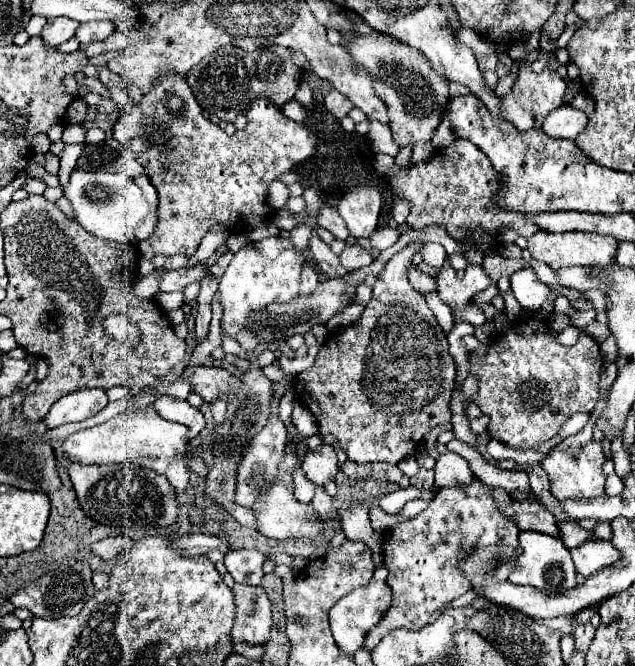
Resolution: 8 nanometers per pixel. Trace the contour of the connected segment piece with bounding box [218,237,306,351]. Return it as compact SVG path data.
M286 237L260 239L234 253L232 263L226 267L218 285L218 297L224 309L222 331L234 337L244 351L256 349L258 337L254 333L254 313L264 309L268 303L284 303L296 297L300 285L300 269L304 267L304 263L304 257L296 255L292 243Z

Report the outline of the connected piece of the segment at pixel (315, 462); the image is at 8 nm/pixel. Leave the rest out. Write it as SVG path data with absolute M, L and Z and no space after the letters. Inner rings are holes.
M324 443L316 449L308 449L308 453L302 461L302 469L304 469L306 477L314 483L324 485L326 481L332 481L338 471L338 459L336 459L334 447Z

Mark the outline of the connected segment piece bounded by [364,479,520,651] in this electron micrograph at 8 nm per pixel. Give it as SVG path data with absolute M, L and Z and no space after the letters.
M472 479L466 487L442 487L426 511L414 519L396 523L392 529L384 531L384 563L390 571L386 583L392 589L392 605L368 635L366 649L374 649L378 641L392 629L418 631L430 623L434 613L444 611L444 607L470 591L470 581L462 571L458 571L460 557L470 551L470 547L480 545L504 545L518 549L518 525L508 519L504 507L512 499L506 491L498 487L486 487L480 479Z

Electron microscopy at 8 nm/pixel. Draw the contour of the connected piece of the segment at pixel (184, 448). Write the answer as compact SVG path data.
M126 409L112 417L106 423L94 425L90 429L76 431L68 435L62 441L64 457L76 461L76 463L96 463L96 465L110 465L110 463L134 463L148 469L154 469L156 473L164 473L168 463L176 457L190 457L188 441L186 441L188 429L178 423L170 423L162 419L154 409Z

